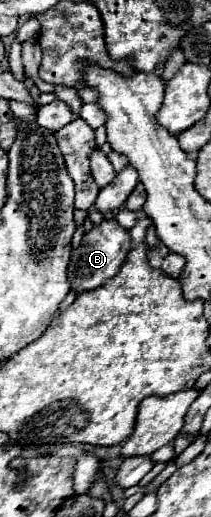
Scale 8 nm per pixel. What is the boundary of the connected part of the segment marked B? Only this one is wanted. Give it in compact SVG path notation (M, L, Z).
M105 220L99 228L93 228L91 232L87 232L83 236L81 246L71 256L71 274L69 274L71 288L77 294L99 288L105 280L109 280L111 276L117 274L117 270L121 268L121 262L125 262L125 256L129 250L131 250L129 232L123 230L115 220Z

